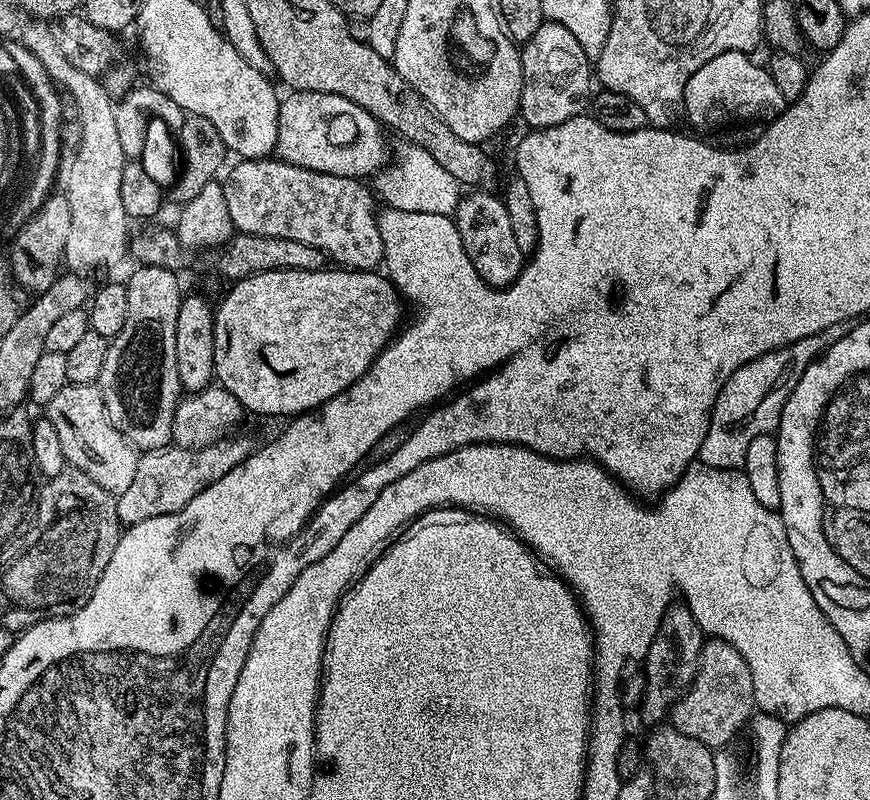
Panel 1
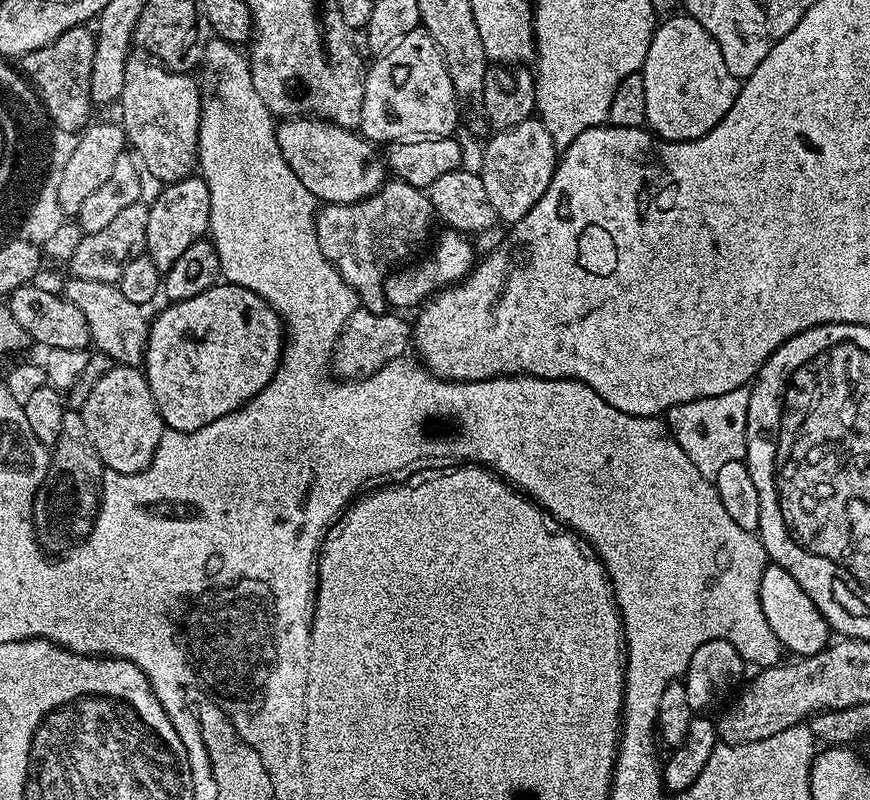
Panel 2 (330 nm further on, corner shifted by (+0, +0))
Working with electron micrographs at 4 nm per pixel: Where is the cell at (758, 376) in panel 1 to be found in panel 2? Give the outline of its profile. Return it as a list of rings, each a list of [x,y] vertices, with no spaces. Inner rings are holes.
[[[751,387],[735,388],[726,394],[703,396],[700,400],[675,404],[666,413],[672,437],[686,450],[686,458],[698,466],[698,474],[714,478],[726,462],[744,460],[746,454],[746,418],[750,406]]]

